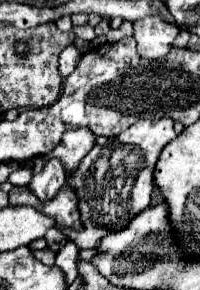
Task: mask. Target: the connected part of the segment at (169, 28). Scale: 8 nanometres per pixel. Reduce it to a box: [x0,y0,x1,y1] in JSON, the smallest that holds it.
[133,16,179,58]

